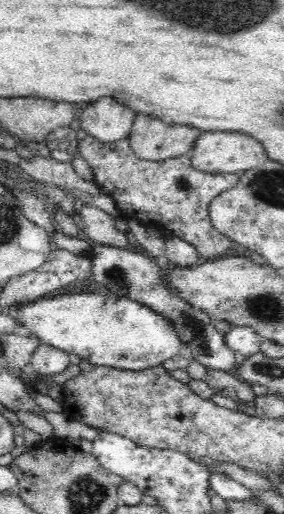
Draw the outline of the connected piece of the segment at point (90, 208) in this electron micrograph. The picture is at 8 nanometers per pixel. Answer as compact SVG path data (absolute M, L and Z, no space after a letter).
M77 203L78 216L81 218L81 228L94 243L105 243L106 246L127 249L130 245L127 235L115 229L115 216L111 216L95 205Z

